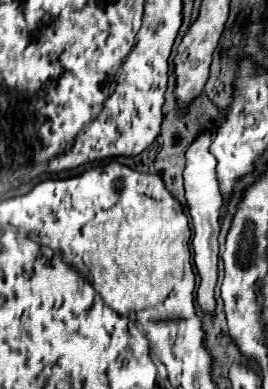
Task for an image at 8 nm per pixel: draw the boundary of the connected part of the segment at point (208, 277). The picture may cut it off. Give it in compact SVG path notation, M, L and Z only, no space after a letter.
M204 129L198 133L194 143L186 151L186 169L184 169L184 189L186 189L186 201L188 201L188 211L192 215L194 223L194 263L200 275L200 287L198 287L198 303L202 305L204 311L212 311L216 307L214 301L214 285L218 277L218 233L220 233L220 223L218 223L218 213L222 207L222 197L218 191L218 179L216 179L216 159L208 151L212 143L212 131Z

